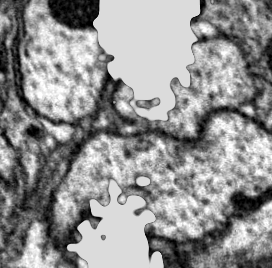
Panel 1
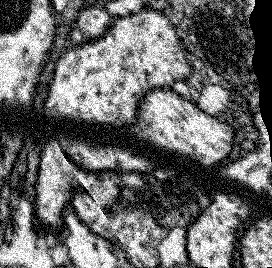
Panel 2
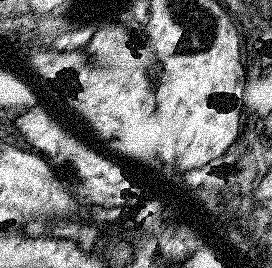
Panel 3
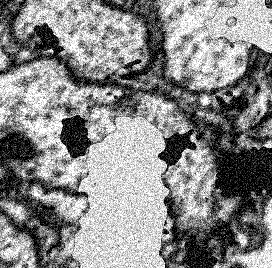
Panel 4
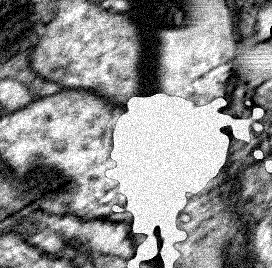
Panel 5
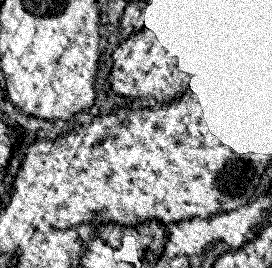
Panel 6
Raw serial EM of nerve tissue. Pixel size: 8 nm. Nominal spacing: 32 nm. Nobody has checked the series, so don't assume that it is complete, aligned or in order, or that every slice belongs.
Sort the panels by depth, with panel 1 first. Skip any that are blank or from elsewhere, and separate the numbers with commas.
1, 2, 3, 4, 5, 6

